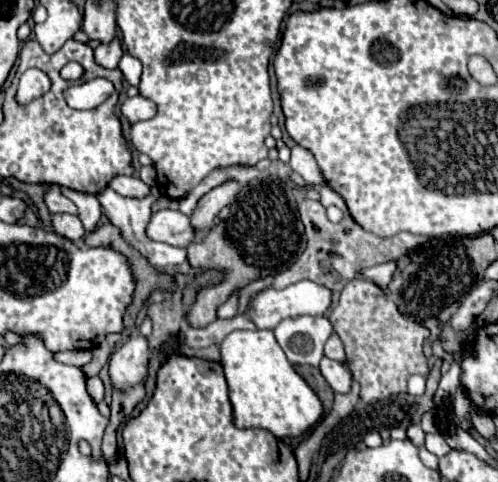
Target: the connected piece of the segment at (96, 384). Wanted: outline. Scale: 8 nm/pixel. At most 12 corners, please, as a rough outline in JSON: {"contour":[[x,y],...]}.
{"contour":[[100,377],[88,379],[88,393],[96,403],[104,399]]}

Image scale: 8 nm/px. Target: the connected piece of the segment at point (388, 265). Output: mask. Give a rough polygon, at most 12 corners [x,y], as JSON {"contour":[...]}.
{"contour":[[386,261],[362,271],[386,289],[396,273],[396,261]]}

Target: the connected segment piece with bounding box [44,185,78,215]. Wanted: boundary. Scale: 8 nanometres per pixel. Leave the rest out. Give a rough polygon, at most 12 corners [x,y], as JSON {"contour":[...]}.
{"contour":[[56,185],[44,193],[50,213],[78,213]]}

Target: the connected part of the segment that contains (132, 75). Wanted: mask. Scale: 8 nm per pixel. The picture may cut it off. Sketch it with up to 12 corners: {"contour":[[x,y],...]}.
{"contour":[[130,53],[122,55],[118,69],[128,85],[140,83],[142,63]]}

